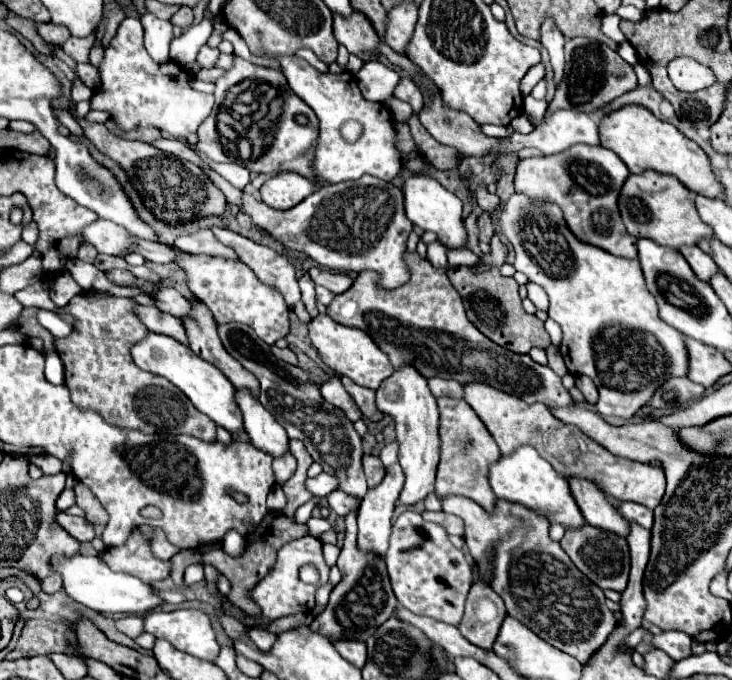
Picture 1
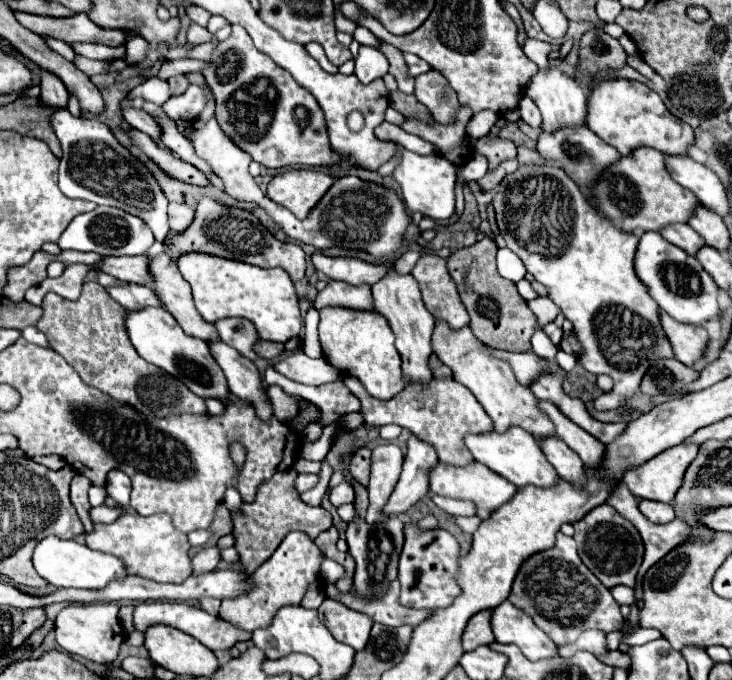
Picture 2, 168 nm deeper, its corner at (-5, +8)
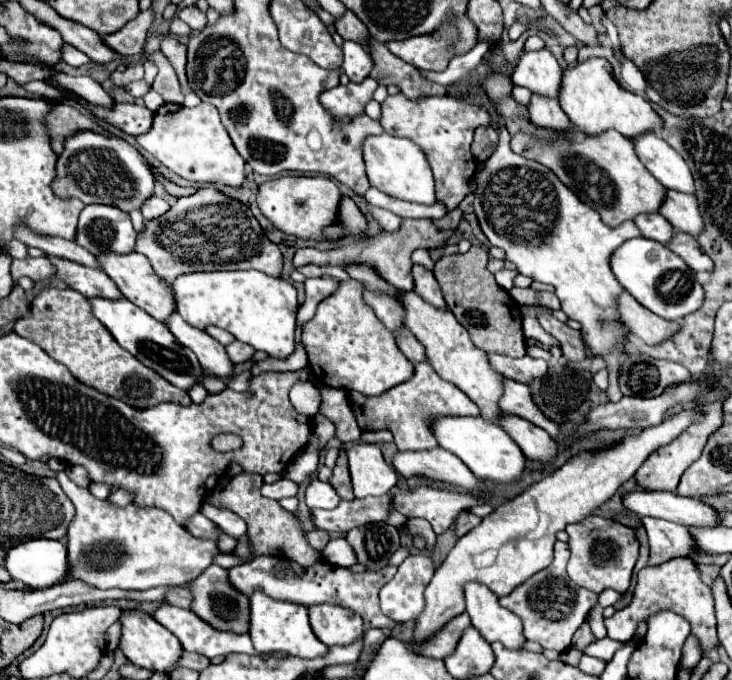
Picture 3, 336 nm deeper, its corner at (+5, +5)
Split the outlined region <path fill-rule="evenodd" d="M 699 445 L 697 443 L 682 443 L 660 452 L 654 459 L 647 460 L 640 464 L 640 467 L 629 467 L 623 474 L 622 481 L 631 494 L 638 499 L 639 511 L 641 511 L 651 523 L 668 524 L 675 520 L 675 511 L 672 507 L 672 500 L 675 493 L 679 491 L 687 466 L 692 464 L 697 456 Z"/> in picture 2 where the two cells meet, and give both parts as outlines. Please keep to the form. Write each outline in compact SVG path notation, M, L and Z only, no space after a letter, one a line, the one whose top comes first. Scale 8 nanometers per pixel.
M682 443L660 452L654 459L640 464L640 467L629 467L623 474L622 481L635 499L649 499L663 503L672 503L675 493L679 491L687 466L692 464L697 456L699 445L697 443Z
M638 499L638 507L639 511L654 524L668 524L676 518L672 503Z

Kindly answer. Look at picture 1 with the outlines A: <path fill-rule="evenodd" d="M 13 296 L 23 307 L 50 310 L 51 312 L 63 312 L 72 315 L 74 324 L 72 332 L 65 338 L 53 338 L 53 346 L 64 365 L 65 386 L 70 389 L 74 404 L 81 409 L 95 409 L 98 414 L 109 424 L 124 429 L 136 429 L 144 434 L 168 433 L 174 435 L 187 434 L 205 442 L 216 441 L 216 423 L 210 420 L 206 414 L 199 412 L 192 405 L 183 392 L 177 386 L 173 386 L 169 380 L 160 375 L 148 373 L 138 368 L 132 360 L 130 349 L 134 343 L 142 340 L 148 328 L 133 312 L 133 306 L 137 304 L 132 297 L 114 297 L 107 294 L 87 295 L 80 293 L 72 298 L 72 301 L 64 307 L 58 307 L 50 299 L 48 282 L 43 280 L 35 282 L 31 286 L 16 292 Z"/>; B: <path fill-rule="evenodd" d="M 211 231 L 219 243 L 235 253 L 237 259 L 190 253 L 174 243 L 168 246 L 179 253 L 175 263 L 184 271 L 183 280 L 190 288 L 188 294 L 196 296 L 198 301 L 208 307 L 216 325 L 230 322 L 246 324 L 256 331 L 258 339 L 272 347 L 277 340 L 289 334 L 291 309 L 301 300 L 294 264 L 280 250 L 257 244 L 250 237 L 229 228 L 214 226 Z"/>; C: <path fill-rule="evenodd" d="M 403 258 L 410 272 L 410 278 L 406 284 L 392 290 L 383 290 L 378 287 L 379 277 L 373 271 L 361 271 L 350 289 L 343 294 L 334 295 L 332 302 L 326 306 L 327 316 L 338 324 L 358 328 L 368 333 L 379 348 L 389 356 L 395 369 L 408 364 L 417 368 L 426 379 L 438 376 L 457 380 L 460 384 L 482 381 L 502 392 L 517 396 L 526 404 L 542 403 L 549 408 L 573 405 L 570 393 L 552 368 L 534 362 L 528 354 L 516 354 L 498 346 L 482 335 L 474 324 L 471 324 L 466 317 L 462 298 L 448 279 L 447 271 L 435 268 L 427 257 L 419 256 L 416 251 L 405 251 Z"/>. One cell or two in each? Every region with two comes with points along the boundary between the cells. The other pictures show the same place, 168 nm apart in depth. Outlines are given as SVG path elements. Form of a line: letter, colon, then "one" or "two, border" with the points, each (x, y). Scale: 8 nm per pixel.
A: one
B: two, border (237, 260), (242, 261), (262, 281), (272, 285), (281, 294), (285, 304), (290, 309)
C: one

